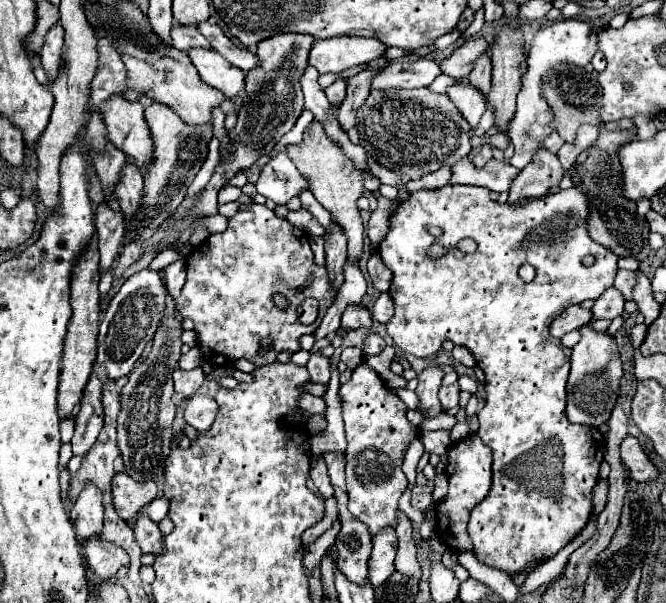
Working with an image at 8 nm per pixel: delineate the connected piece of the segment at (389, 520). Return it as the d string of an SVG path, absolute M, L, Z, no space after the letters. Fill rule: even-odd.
M367 361L359 363L353 373L351 379L341 385L339 389L341 397L343 397L343 421L345 421L345 435L347 435L347 495L349 495L349 511L361 519L365 525L369 525L371 535L375 535L379 529L391 525L397 525L397 503L399 497L403 495L403 491L407 489L407 477L401 471L403 465L403 457L407 447L411 445L413 439L419 437L419 427L413 427L407 419L407 405L385 387L383 379L367 365Z

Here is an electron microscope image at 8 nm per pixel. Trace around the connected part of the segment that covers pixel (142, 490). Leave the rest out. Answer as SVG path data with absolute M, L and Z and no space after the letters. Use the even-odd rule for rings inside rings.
M117 473L113 477L111 495L117 515L127 523L135 523L139 511L157 497L157 485L153 481L139 483L125 473Z

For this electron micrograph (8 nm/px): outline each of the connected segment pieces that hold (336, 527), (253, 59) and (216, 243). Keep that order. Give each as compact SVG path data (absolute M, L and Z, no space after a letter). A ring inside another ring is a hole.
M338 517L331 528L305 549L303 565L308 577L310 577L312 571L320 564L327 550L334 544L340 529L341 524Z
M199 23L197 25L199 33L209 41L211 49L215 49L217 53L221 53L231 65L237 65L243 71L251 71L257 65L257 55L253 55L247 49L239 49L231 39L227 39L221 31L219 25L211 25L211 23Z
M251 203L229 219L223 233L209 235L191 251L187 257L187 281L177 299L177 309L183 317L193 319L197 345L203 355L217 357L219 361L247 357L261 367L273 363L283 349L291 353L301 351L299 337L315 333L327 307L333 303L333 293L327 269L313 261L309 235L287 219L277 217L269 207ZM301 287L303 291L297 291ZM275 295L283 295L289 305L279 309L273 303ZM307 297L319 301L319 317L311 325L299 323L297 317L297 307ZM263 337L273 339L273 349L265 357L259 357L257 349Z

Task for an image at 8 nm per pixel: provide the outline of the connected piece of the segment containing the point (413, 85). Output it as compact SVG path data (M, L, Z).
M417 59L417 61L393 61L377 79L373 79L373 89L417 89L429 87L437 75L443 71L435 61Z

